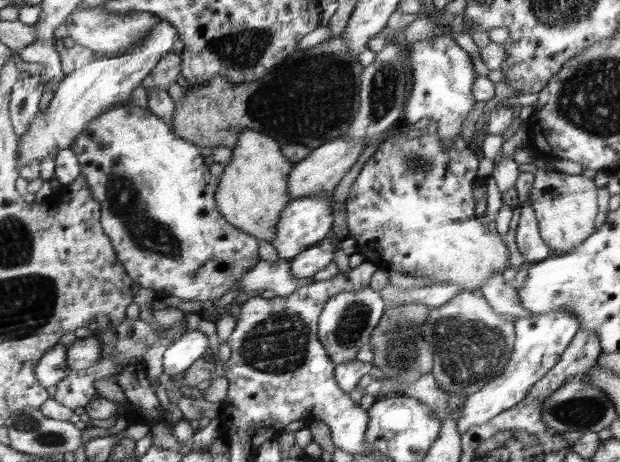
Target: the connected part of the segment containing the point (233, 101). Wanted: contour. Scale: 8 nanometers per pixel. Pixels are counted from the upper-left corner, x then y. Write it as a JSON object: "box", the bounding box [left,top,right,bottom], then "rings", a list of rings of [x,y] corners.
{"box":[173,38,363,150],"rings":[[[332,38],[309,50],[295,51],[266,75],[263,79],[246,84],[232,84],[228,78],[215,76],[202,84],[189,85],[184,89],[183,99],[176,102],[173,113],[173,132],[185,141],[191,141],[197,147],[225,146],[233,149],[236,140],[245,129],[255,129],[268,134],[283,144],[303,144],[312,150],[323,144],[343,137],[353,122],[353,114],[360,107],[359,74],[363,67],[357,58],[347,53],[344,41]]]}

